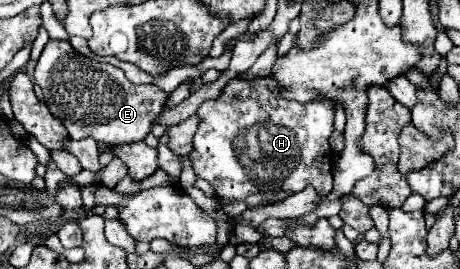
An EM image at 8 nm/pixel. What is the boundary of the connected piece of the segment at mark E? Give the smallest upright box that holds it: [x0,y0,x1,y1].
[34,40,166,146]

